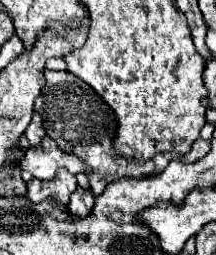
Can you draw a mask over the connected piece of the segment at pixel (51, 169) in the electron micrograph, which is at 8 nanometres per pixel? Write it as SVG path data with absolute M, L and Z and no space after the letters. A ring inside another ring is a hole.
M45 137L41 147L27 149L21 159L21 169L29 171L37 179L53 179L57 175L57 169L61 167L67 169L71 175L89 173L87 165L81 159L75 159L73 155L61 151L51 137Z

